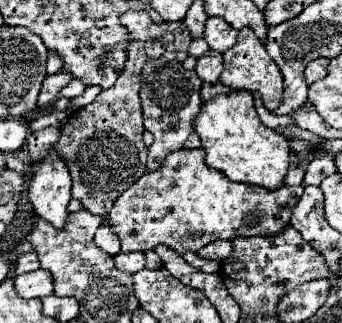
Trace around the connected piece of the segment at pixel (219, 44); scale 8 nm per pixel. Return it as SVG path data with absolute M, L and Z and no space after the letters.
M209 16L207 22L205 22L203 38L207 40L207 44L209 44L211 50L225 52L225 50L233 48L235 40L237 40L237 30L231 28L231 26L227 26L225 20L219 20L215 16Z

